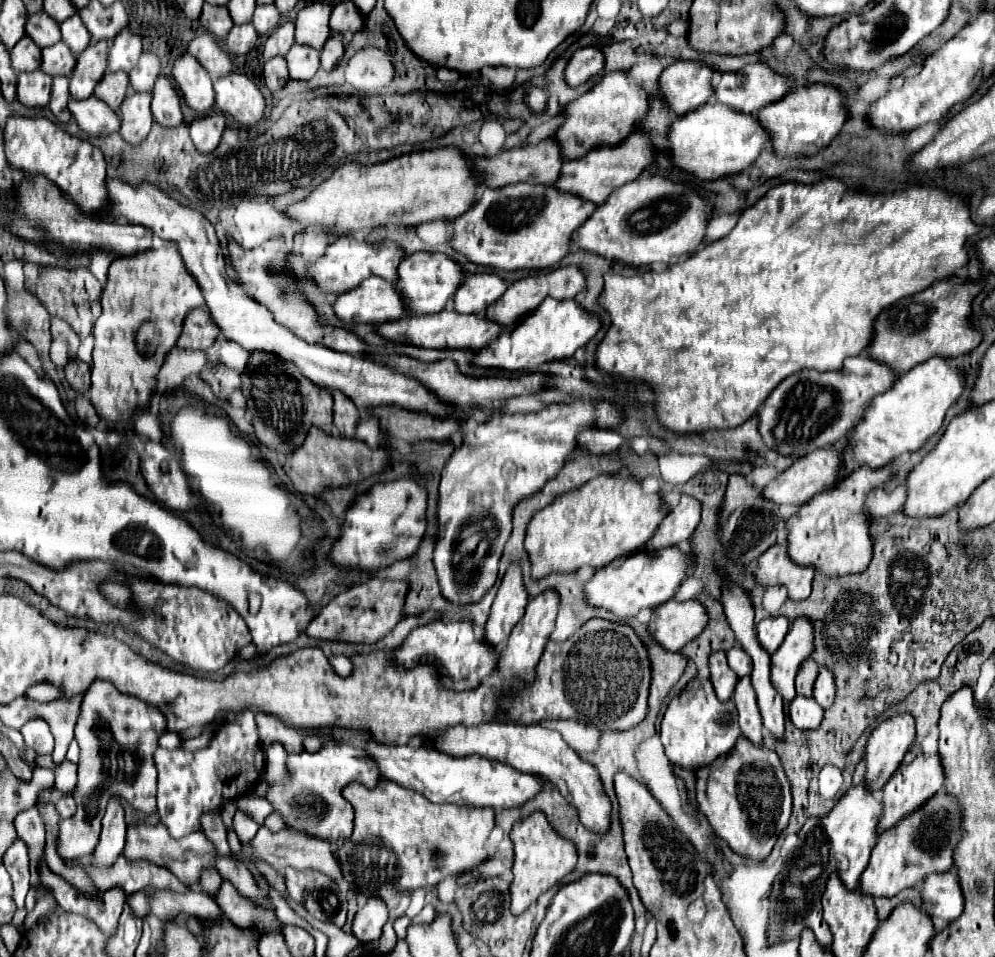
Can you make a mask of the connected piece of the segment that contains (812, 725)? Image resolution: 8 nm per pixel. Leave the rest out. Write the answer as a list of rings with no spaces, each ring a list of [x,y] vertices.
[[[797,695],[789,705],[789,719],[797,729],[817,729],[823,721],[825,709],[811,697]]]

